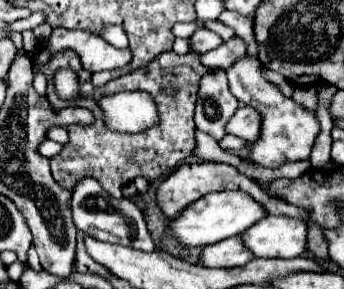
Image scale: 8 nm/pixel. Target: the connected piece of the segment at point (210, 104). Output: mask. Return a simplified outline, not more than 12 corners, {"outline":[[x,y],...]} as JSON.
{"outline":[[226,72],[204,76],[196,128],[220,140],[239,102]]}

